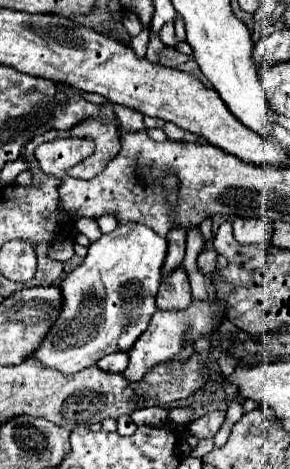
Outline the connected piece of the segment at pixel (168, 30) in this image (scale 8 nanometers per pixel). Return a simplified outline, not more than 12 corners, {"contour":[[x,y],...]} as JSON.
{"contour":[[165,23],[159,37],[165,45],[175,47],[173,23]]}

